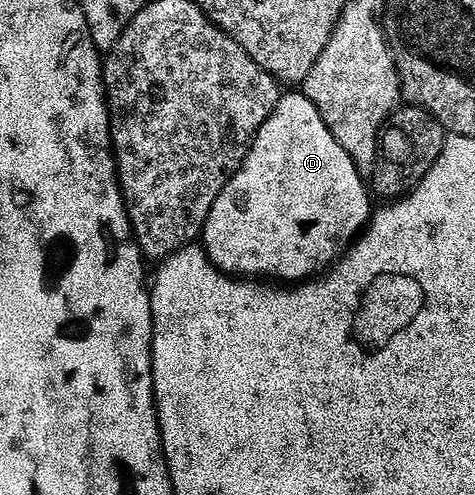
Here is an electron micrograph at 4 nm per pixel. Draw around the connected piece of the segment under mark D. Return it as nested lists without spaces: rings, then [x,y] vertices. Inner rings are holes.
[[[296,93],[296,95],[284,94],[279,100],[277,109],[273,109],[273,113],[267,118],[265,125],[261,125],[255,143],[251,147],[251,152],[248,153],[247,160],[243,162],[243,168],[228,181],[221,197],[217,197],[217,201],[213,201],[213,209],[203,226],[202,246],[205,248],[207,256],[211,258],[211,264],[218,267],[224,275],[258,277],[263,281],[278,281],[283,285],[299,285],[304,281],[314,280],[334,267],[343,258],[348,248],[363,234],[367,224],[371,222],[373,214],[373,206],[371,207],[372,192],[369,187],[369,192],[367,192],[363,179],[364,176],[355,168],[355,163],[349,157],[349,153],[345,153],[345,149],[341,149],[341,145],[335,140],[331,130],[327,128],[321,113],[313,105],[313,101],[309,101],[307,96],[302,93]]]

